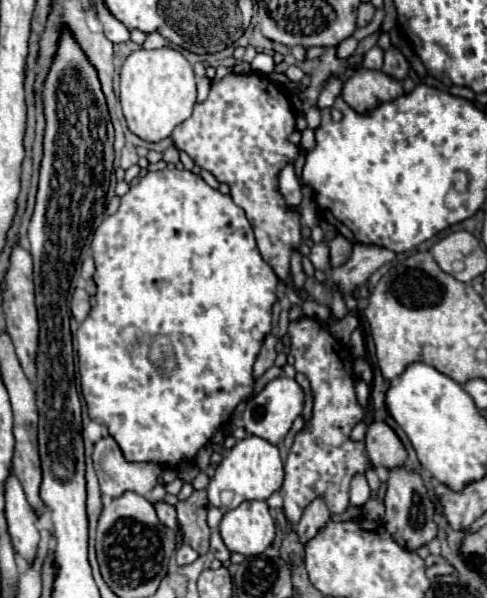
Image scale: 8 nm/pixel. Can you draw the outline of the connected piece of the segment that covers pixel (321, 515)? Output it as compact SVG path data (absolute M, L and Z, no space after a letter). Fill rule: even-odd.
M316 498L316 500L304 510L304 516L302 516L300 522L296 524L296 534L298 534L300 542L302 542L302 544L310 542L310 538L314 538L314 534L318 534L318 530L322 530L328 520L330 520L330 512L328 512L324 500L322 500L322 498Z

